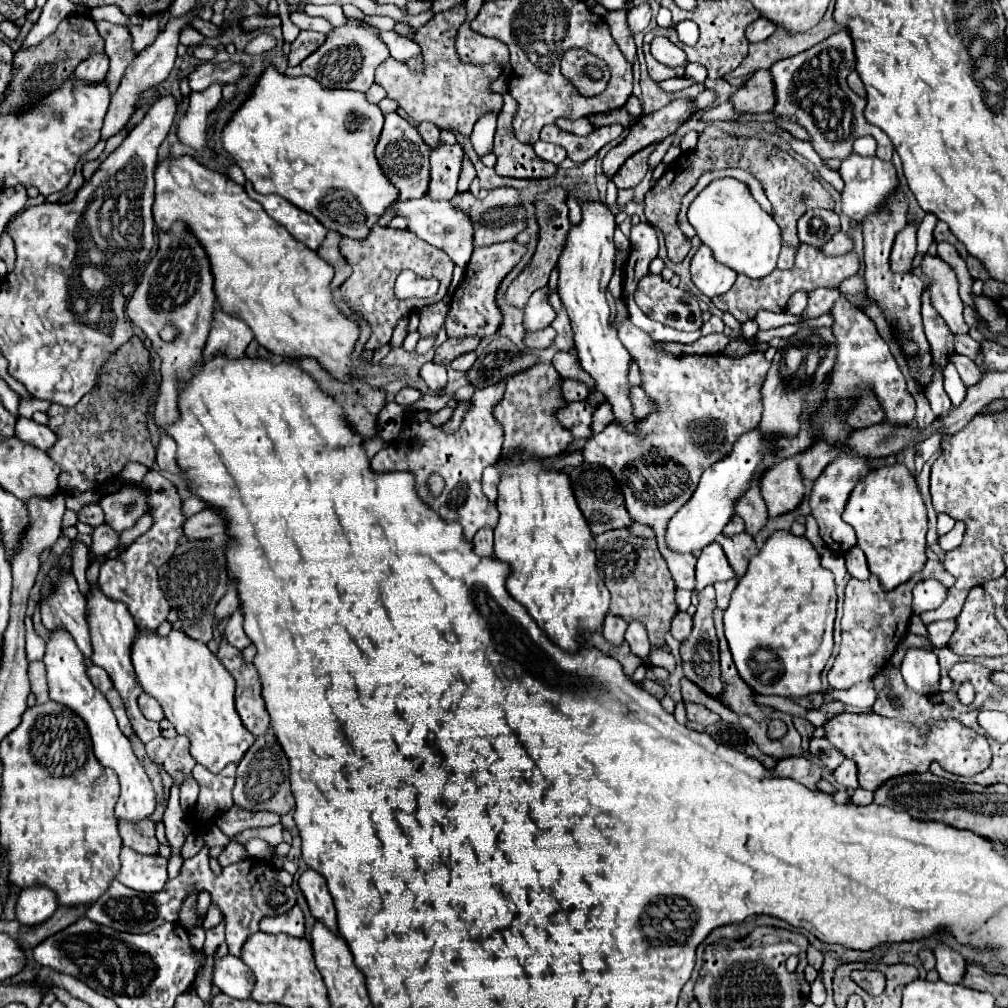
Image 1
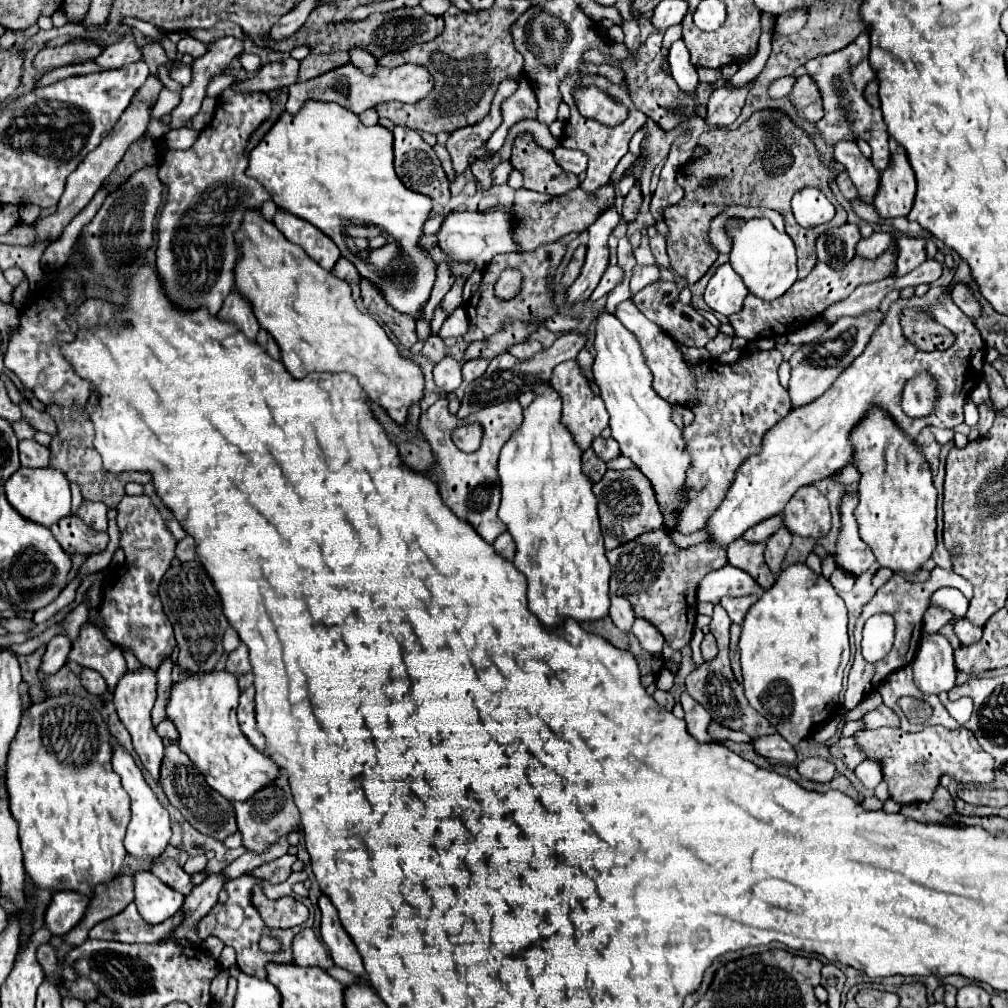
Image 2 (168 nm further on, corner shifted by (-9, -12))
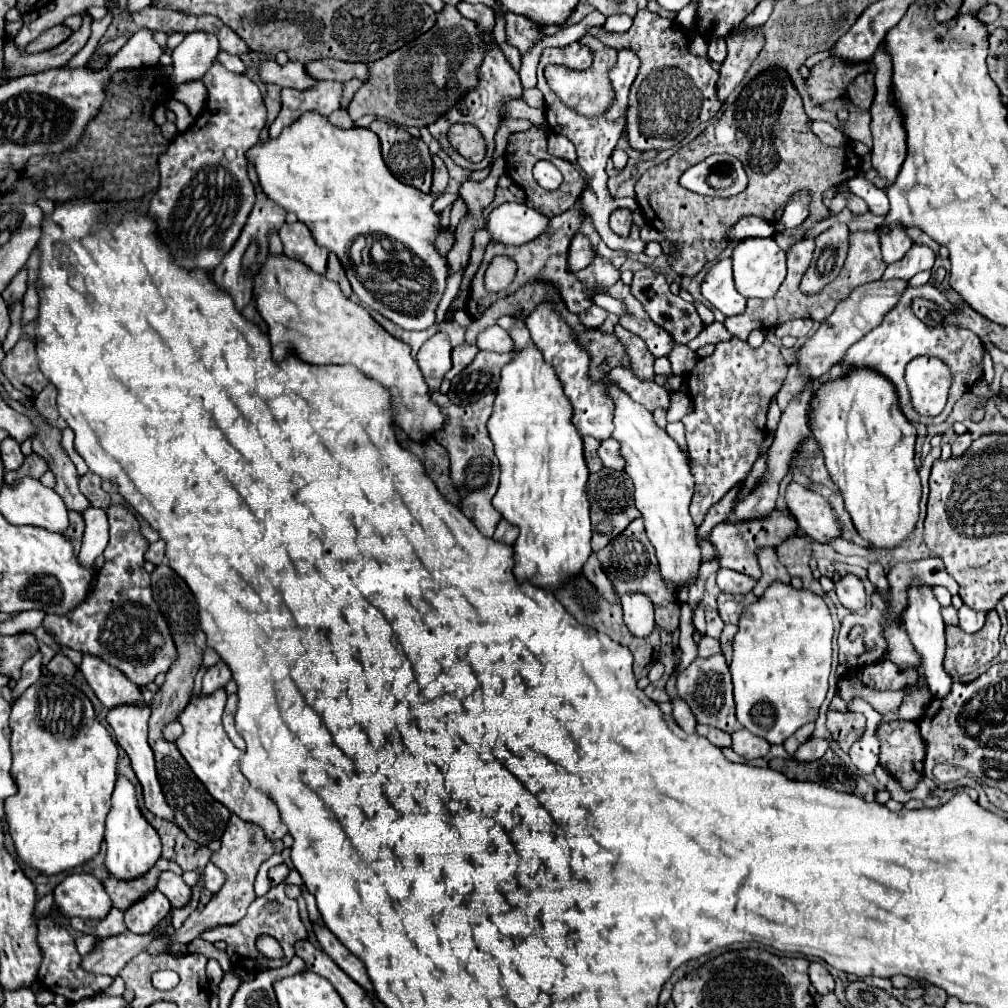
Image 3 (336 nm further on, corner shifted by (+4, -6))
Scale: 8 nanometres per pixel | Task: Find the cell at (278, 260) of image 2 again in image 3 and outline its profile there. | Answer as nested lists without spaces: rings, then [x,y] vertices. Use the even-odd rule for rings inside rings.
[[[268,254],[266,264],[258,272],[258,278],[254,278],[254,296],[256,296],[258,312],[262,314],[262,318],[268,324],[268,336],[270,336],[270,344],[272,344],[274,362],[282,362],[288,352],[294,352],[298,358],[302,358],[308,364],[354,364],[368,378],[378,380],[392,392],[392,398],[398,402],[398,404],[392,404],[396,410],[396,424],[414,442],[424,442],[428,436],[434,436],[438,430],[444,428],[446,416],[442,414],[440,406],[430,398],[426,380],[420,372],[420,366],[410,354],[410,346],[404,344],[402,340],[396,340],[392,334],[388,334],[368,314],[368,310],[364,306],[346,298],[342,294],[338,282],[332,282],[326,276],[314,274],[306,264],[302,264],[294,258]]]

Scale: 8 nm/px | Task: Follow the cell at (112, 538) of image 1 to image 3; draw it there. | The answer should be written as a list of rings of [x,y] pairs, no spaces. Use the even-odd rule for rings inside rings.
[[[70,512],[70,530],[64,534],[66,538],[82,538],[84,534],[84,520],[82,520],[82,514],[80,512]]]

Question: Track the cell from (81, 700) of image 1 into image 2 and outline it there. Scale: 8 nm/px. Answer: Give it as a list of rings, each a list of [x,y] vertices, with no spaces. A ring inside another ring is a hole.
[[[111,736],[111,748],[113,748],[113,758],[111,758],[111,764],[113,764],[113,770],[121,776],[121,782],[123,782],[123,788],[125,792],[131,796],[131,812],[133,812],[133,818],[127,826],[127,836],[125,836],[125,848],[131,856],[135,858],[141,858],[143,862],[151,862],[155,856],[159,856],[165,846],[169,844],[169,838],[171,838],[171,822],[169,822],[169,812],[167,808],[159,802],[159,798],[153,794],[153,790],[147,786],[139,766],[135,764],[133,756],[117,742],[115,736]]]

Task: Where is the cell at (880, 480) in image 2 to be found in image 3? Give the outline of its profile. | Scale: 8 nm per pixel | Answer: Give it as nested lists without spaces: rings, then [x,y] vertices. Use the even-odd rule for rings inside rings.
[[[854,368],[844,378],[830,380],[818,388],[814,400],[810,402],[808,424],[810,430],[814,430],[812,436],[824,454],[826,470],[844,496],[846,510],[850,512],[858,534],[866,542],[880,548],[894,548],[906,540],[918,520],[920,478],[914,464],[916,428],[900,410],[894,384],[890,384],[890,380],[882,374],[876,374],[876,370]]]

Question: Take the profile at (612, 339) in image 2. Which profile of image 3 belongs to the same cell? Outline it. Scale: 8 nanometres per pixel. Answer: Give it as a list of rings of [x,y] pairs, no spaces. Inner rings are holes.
[[[614,384],[608,386],[608,394],[616,404],[612,438],[622,444],[626,474],[634,482],[636,490],[636,508],[644,518],[644,528],[648,540],[656,550],[664,582],[678,590],[680,586],[698,580],[698,568],[702,562],[696,524],[688,512],[694,494],[694,476],[690,474],[688,460],[678,444],[666,434],[666,430],[654,424],[652,412],[648,412],[644,406],[638,406],[630,396],[626,396],[626,392],[618,390],[618,386]]]

